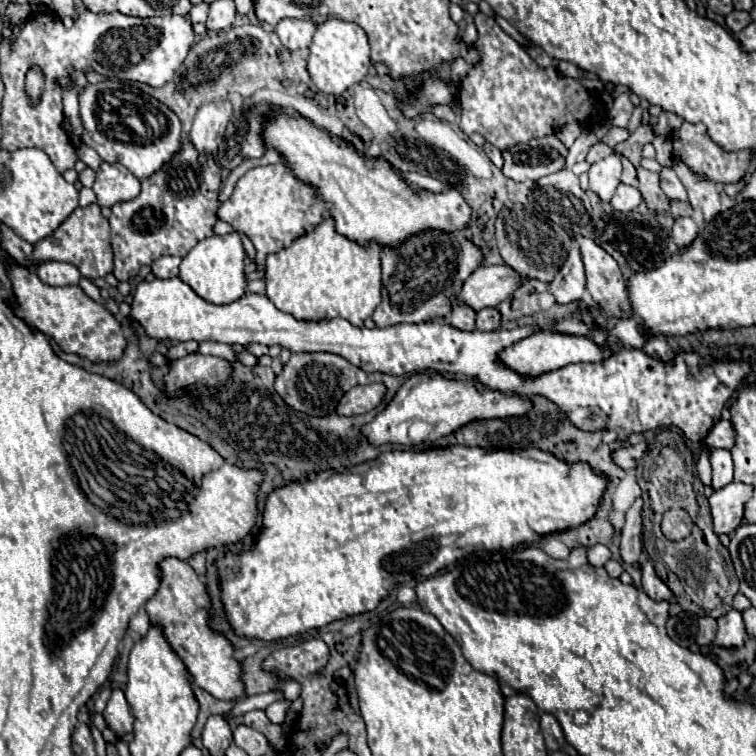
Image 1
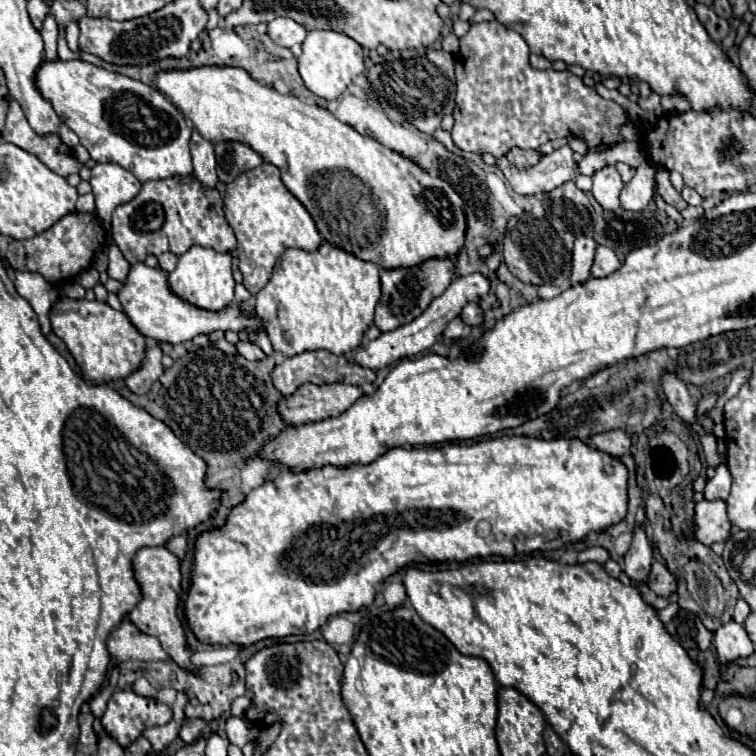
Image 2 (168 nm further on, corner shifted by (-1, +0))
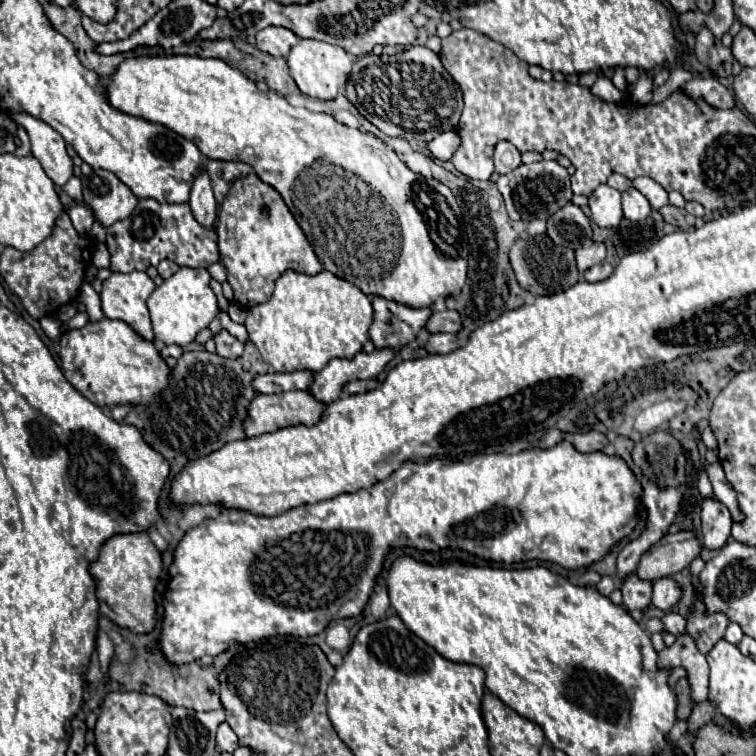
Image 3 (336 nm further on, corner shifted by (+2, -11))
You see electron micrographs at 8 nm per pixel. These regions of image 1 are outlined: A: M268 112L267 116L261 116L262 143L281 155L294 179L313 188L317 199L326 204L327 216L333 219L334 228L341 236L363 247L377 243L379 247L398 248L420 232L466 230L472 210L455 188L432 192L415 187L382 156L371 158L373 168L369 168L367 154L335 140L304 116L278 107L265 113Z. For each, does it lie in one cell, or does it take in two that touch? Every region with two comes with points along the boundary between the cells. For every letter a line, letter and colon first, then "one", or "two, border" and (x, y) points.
A: one

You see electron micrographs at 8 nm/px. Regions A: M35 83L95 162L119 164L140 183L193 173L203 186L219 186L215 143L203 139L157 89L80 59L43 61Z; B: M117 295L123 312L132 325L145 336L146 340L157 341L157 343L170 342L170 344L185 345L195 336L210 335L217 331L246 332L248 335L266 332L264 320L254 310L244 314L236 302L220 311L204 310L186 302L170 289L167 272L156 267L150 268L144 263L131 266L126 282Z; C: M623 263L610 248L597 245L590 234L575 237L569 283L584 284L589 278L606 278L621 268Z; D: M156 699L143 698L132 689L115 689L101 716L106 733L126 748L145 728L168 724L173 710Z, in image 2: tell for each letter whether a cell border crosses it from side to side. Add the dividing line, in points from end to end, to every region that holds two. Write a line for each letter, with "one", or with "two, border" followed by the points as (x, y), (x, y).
A: two, border (194, 128), (190, 132), (188, 141), (193, 172)
B: one
C: two, border (597, 245), (593, 255), (593, 262), (589, 269), (591, 277)
D: one

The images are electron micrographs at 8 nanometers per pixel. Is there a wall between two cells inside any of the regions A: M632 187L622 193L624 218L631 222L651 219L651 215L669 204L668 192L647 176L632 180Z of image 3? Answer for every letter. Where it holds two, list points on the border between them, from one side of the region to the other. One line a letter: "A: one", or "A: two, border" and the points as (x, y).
A: two, border (632, 186), (648, 200), (650, 206), (655, 211)

